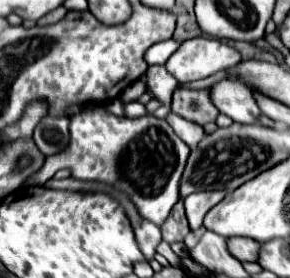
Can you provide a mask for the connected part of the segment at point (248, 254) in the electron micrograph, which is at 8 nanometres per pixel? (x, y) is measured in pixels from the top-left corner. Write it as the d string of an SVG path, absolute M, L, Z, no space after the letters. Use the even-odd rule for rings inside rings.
M231 237L229 239L229 251L239 261L257 261L259 257L259 243L247 237Z

